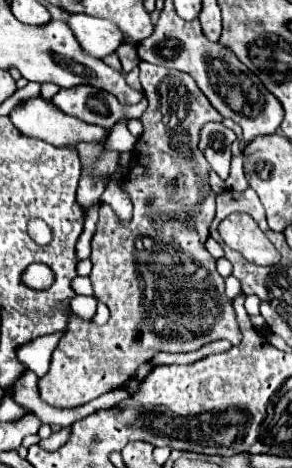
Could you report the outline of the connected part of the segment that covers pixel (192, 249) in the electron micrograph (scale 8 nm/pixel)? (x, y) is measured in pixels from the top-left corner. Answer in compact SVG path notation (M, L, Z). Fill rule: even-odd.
M141 61L139 69L141 69L139 79L143 85L143 93L149 99L149 107L141 117L143 135L135 143L135 151L139 153L139 157L132 160L133 167L122 181L122 189L129 194L133 202L133 221L127 227L119 225L113 209L102 203L97 231L91 241L93 271L89 279L93 281L95 297L109 307L111 319L109 323L98 326L92 320L83 321L71 313L66 333L53 351L51 367L39 379L39 395L51 407L61 407L61 409L79 407L111 389L125 385L127 379L135 373L135 369L141 363L149 361L157 351L167 351L167 353L195 351L205 343L217 339L227 339L233 345L241 341L241 333L235 323L235 311L223 289L225 287L223 277L215 269L215 259L205 249L205 239L209 237L209 225L215 217L215 193L209 187L211 167L203 159L203 153L197 149L197 137L199 137L199 127L203 127L203 123L221 121L223 117L219 115L219 111L211 107L211 103L199 91L191 75L183 71L151 65L147 61ZM151 251L155 251L155 255L149 261ZM155 263L167 263L167 269L155 271L153 269ZM141 267L147 267L147 287L143 287ZM69 335L75 335L81 341L69 341Z

